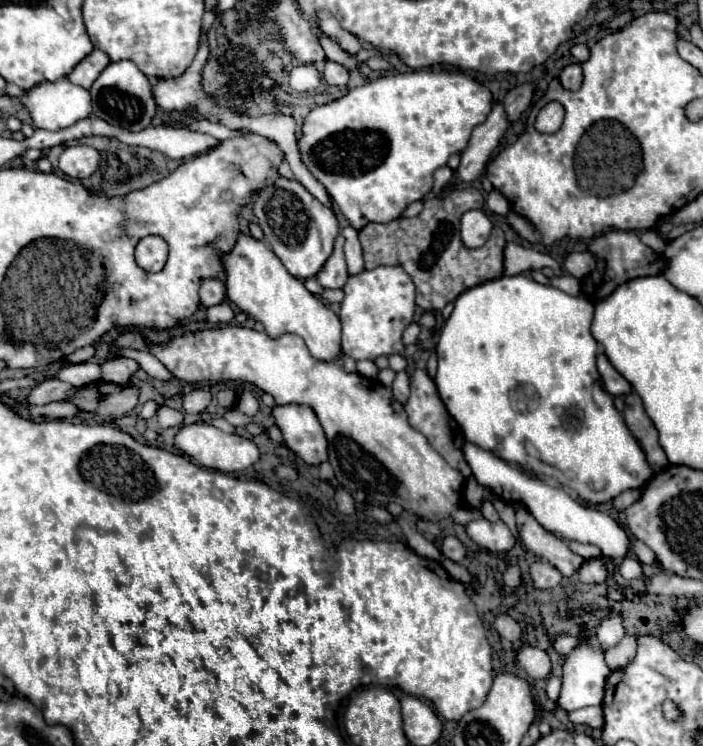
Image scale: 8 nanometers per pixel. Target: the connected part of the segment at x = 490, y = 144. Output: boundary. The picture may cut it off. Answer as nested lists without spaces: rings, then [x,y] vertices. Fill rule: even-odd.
[[[495,101],[487,121],[473,129],[469,145],[461,153],[461,165],[457,173],[462,182],[471,183],[483,173],[487,161],[491,159],[491,153],[497,149],[499,139],[503,137],[507,127],[509,127],[509,119],[505,107],[501,101]]]

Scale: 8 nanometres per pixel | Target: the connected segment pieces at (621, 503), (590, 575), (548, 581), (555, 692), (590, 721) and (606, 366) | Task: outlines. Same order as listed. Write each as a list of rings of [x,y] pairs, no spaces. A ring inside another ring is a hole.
[[[629,491],[629,493],[621,493],[621,495],[617,495],[611,503],[613,503],[613,507],[617,509],[617,511],[623,511],[625,507],[629,507],[631,503],[635,503],[637,499],[639,499],[639,491]]]
[[[589,559],[581,565],[579,575],[581,575],[581,581],[585,583],[603,583],[607,577],[607,567],[601,559]]]
[[[535,561],[529,567],[529,577],[535,589],[553,589],[561,583],[561,573],[547,561]]]
[[[551,675],[549,679],[547,679],[547,697],[551,699],[551,701],[557,701],[559,699],[559,691],[561,691],[561,679],[559,677],[555,677],[555,675]]]
[[[583,707],[569,713],[569,721],[575,725],[587,725],[597,729],[603,725],[603,709],[601,707]]]
[[[599,351],[599,355],[597,355],[597,369],[599,369],[599,375],[601,375],[603,387],[611,395],[627,395],[627,393],[631,393],[631,385],[627,383],[627,379],[623,379],[615,371],[615,367],[609,363],[609,359],[605,357],[603,351]]]

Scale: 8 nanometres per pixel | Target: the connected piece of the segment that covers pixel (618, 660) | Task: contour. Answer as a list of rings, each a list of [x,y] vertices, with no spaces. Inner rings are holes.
[[[625,635],[615,647],[609,647],[605,651],[605,661],[607,661],[609,669],[615,671],[615,669],[625,667],[635,657],[635,651],[637,651],[635,637],[633,635]]]

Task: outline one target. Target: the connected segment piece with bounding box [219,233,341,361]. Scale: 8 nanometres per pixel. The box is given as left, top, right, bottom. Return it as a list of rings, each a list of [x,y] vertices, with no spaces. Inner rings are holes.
[[[239,233],[235,247],[229,253],[219,255],[225,271],[227,299],[235,303],[241,311],[265,325],[269,337],[279,337],[283,333],[295,333],[303,337],[309,351],[317,359],[335,359],[341,353],[341,321],[325,307],[313,293],[309,293],[303,281],[291,277],[279,257],[269,249],[269,245],[251,235]]]

